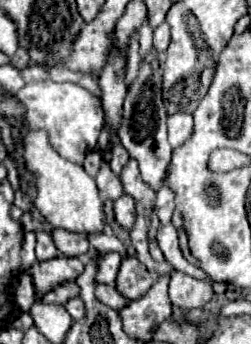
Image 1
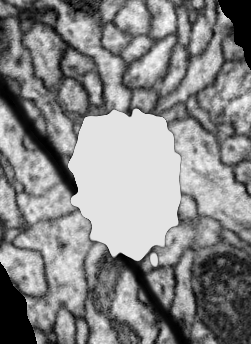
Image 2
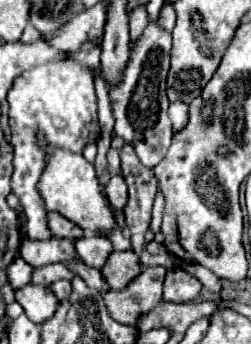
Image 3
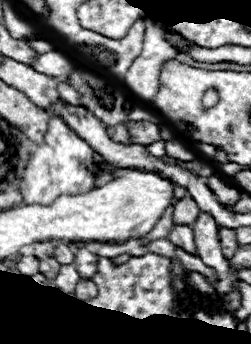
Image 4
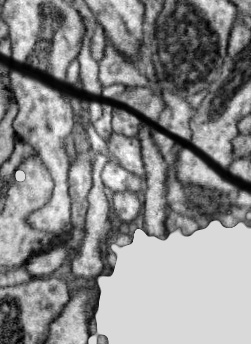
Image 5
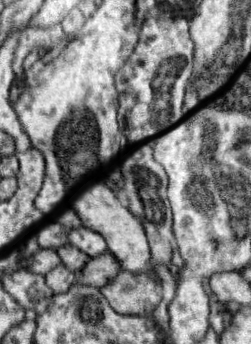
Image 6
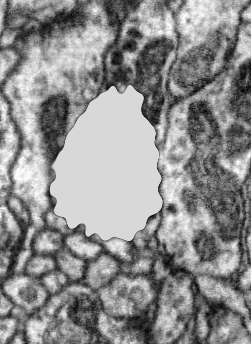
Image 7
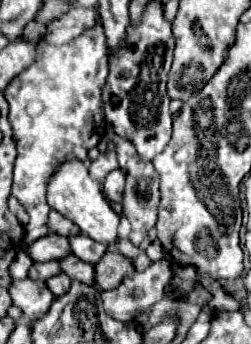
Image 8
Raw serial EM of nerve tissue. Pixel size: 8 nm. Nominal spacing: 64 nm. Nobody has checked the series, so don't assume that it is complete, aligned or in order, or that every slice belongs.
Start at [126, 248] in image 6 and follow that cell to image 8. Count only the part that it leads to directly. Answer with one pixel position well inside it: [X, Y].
[71, 191]

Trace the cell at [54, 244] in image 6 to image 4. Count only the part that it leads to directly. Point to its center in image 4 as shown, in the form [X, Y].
[207, 232]

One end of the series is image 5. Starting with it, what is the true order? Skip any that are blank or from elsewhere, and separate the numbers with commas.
5, 2, 4, 1, 3, 8, 7, 6

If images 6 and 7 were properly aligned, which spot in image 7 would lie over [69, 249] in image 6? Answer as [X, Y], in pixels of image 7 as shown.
[63, 251]

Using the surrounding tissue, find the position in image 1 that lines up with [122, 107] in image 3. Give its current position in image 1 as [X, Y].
[122, 119]

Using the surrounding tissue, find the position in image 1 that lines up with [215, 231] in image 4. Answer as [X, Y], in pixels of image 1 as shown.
[71, 281]

